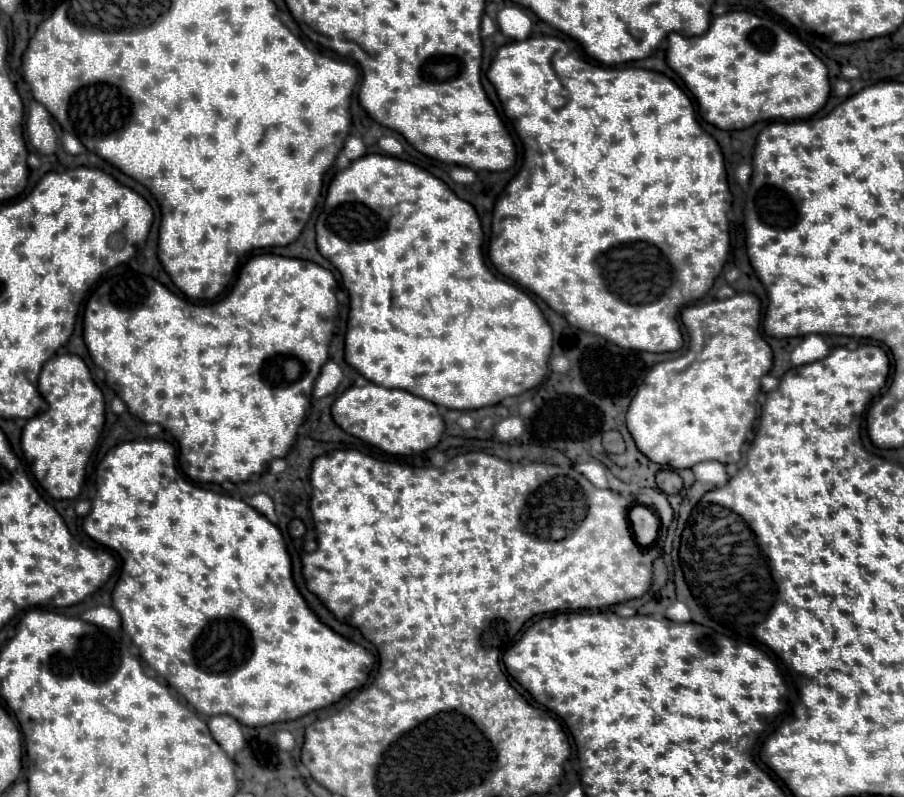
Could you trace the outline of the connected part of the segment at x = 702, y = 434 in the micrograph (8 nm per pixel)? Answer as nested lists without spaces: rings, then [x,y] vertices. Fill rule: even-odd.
[[[736,294],[726,300],[699,301],[680,314],[682,324],[690,330],[690,348],[674,358],[652,366],[646,380],[640,384],[626,414],[626,428],[636,442],[636,448],[662,468],[680,470],[692,468],[704,460],[736,464],[740,448],[746,442],[746,432],[756,418],[756,398],[760,378],[772,368],[772,350],[760,336],[760,302],[754,294]]]

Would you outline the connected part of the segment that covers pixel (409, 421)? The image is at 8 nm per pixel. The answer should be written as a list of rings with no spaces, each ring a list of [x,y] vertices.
[[[378,384],[352,386],[336,398],[332,406],[334,422],[348,434],[388,452],[388,454],[418,454],[434,448],[444,432],[444,422],[438,414],[438,406],[414,396],[406,390],[382,388]]]

